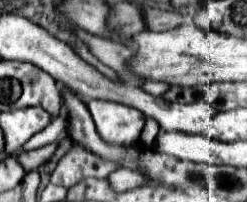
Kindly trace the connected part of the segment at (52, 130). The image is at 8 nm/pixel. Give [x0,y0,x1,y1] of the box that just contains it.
[24,114,67,150]

